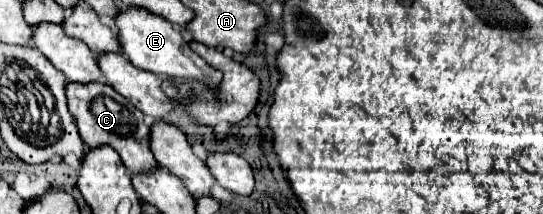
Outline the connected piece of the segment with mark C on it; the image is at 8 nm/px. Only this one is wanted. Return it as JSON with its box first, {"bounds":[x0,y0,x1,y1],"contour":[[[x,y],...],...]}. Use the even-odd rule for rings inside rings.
{"bounds":[66,82,160,174],"contour":[[[98,82],[68,84],[66,96],[68,96],[68,108],[76,118],[76,124],[78,124],[78,130],[80,130],[80,136],[82,136],[86,148],[96,148],[96,146],[108,144],[110,148],[114,148],[120,154],[124,166],[130,172],[146,174],[146,170],[160,168],[160,164],[156,162],[156,158],[150,150],[152,120],[144,118],[144,114],[136,106],[132,106],[126,98],[116,94],[116,90],[112,90],[110,86],[98,84]]]}

